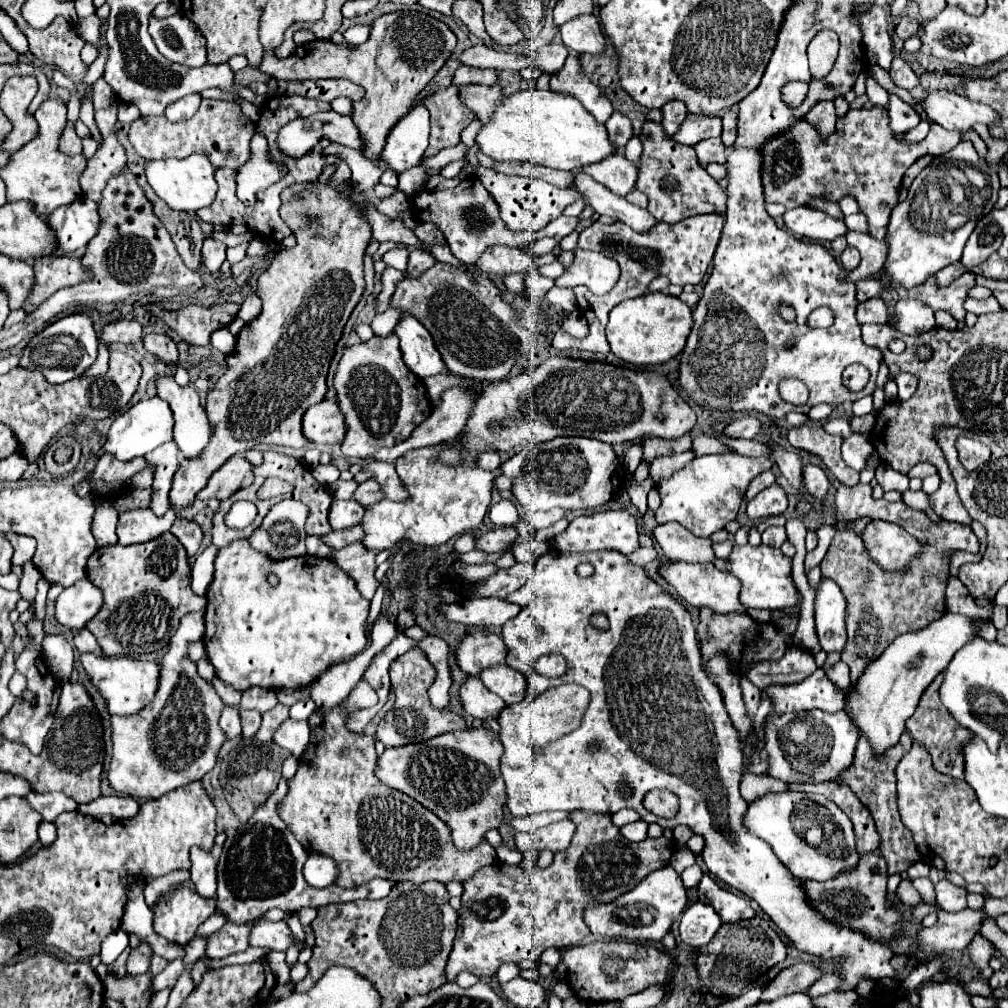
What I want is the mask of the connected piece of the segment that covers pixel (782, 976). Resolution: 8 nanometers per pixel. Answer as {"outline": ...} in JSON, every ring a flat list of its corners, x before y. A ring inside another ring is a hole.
{"outline":[[801,962,801,964,793,964,789,968,783,968,773,980,769,980,759,1002,773,1002,773,1000,793,994,793,992,807,992,807,988,819,976,821,976,821,972,815,964]]}

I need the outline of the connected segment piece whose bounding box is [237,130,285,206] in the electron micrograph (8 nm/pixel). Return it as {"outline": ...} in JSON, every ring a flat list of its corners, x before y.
{"outline":[[255,130,251,140,253,156,245,168,237,172,237,198,243,200,243,204,255,204,255,194,261,188,267,188,269,184,275,184,285,176,285,166,271,164,267,156,267,140,265,136]]}

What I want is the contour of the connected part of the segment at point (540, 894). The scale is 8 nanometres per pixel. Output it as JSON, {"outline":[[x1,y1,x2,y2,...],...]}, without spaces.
{"outline":[[571,812,569,820,577,826,575,836,567,850,555,853,553,864,549,868,531,868,521,870,519,866,495,862,483,866,471,878,463,882,461,908,459,908,459,928,453,940,453,950,447,964,447,976,453,982,461,970,473,970,477,978,491,978,497,968,505,962,531,960,537,962,541,952,547,948,569,948,579,944,589,936,585,922,581,920,581,908,585,904,599,904,615,900,627,890,635,888,647,874,653,870,665,868,673,856,671,840,667,838,645,838,643,842,629,842,621,836,619,828,611,824,611,814,599,812]]}

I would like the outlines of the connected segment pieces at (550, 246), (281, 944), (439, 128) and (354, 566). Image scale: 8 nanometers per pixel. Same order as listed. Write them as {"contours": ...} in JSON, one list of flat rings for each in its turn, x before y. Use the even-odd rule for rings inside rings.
{"contours":[[[541,238,541,240,537,240,535,244,531,244,529,248,525,248,525,252,533,252,533,254,541,256,541,254,549,254,549,252,553,252,557,244,559,244,559,242,553,240,553,238]],[[259,918,251,926,249,946,263,946,263,948,285,952,291,946,291,942,293,942,291,932,283,920,271,922,271,920]],[[457,86,437,90,433,96,425,98,425,106,431,112,431,136,425,156,435,156,443,148,457,146,461,130,475,118,475,112,461,104]],[[349,544,347,548,333,552,331,558,357,582,357,590,363,598,371,600,379,588,379,580,375,578,375,556,373,552,361,552,361,544]]]}

